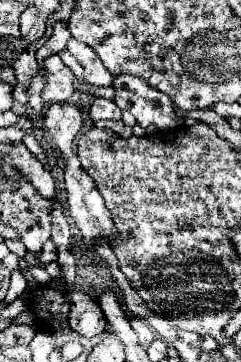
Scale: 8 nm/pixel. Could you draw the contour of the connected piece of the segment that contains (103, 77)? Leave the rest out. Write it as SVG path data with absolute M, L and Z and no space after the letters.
M70 38L68 40L68 52L82 64L82 68L86 72L86 80L90 84L112 86L112 74L108 74L108 70L100 62L98 54L90 46L84 46L82 42L76 42L74 38Z

